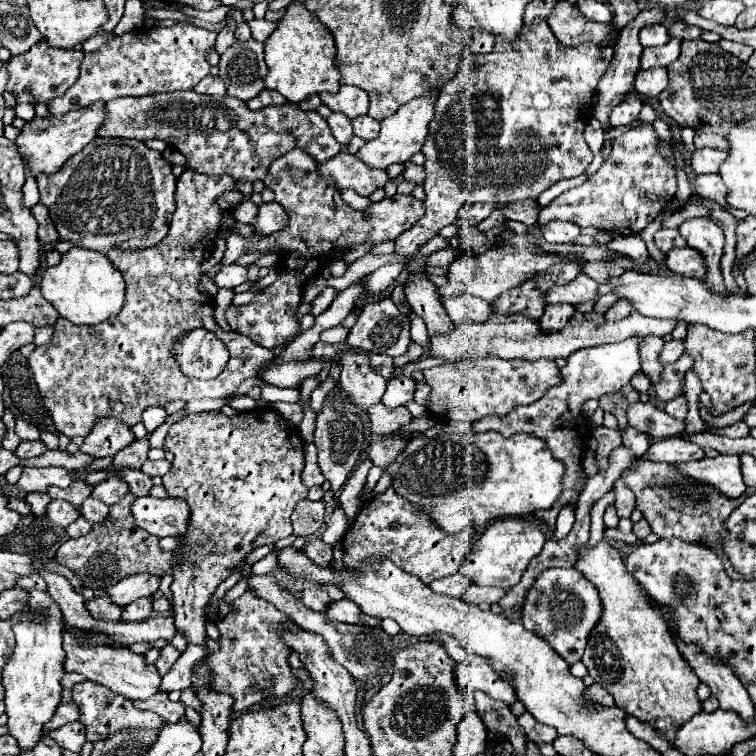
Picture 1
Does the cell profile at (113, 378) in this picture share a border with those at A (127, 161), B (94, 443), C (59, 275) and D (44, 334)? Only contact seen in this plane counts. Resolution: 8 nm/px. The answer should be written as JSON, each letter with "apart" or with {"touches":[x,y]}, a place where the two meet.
{"A":{"touches":[167,230]},"B":{"touches":[111,417]},"C":{"touches":[112,315]},"D":{"touches":[50,339]}}

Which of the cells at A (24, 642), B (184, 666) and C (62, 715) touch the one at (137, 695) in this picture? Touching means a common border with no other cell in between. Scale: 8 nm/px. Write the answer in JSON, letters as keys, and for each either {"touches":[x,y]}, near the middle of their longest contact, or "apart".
{"A":{"touches":[64,652]},"B":{"touches":[160,683]},"C":"apart"}

